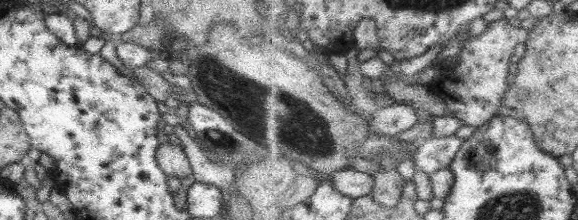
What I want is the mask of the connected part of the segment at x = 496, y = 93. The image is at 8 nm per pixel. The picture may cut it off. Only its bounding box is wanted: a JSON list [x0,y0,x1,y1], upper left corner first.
[438,18,529,127]

